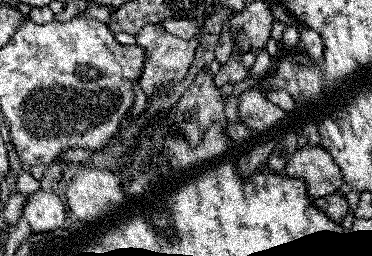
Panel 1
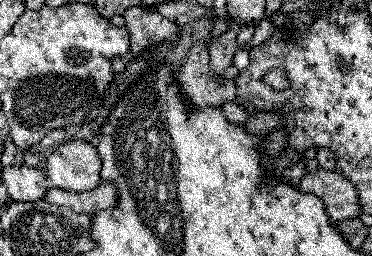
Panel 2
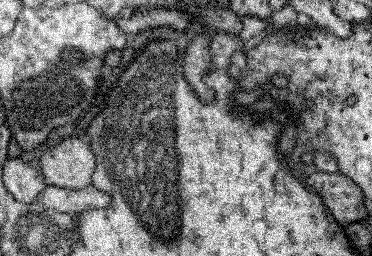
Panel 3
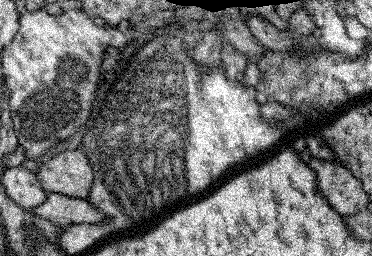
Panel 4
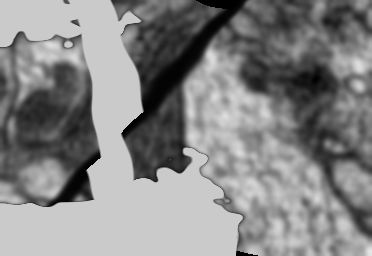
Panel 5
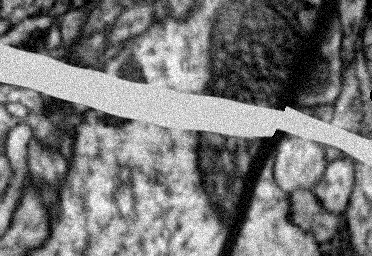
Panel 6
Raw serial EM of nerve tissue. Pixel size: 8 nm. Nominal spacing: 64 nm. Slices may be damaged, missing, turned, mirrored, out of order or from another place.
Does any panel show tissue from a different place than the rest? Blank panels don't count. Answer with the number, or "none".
none

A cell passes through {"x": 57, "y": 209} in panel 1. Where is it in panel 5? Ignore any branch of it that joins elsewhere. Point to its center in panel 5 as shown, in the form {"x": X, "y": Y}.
{"x": 4, "y": 197}

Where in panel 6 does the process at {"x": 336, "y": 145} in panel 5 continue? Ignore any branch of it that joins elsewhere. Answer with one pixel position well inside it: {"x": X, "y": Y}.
{"x": 42, "y": 164}

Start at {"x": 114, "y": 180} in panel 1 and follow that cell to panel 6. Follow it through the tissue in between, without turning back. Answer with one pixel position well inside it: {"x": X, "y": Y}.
{"x": 295, "y": 165}

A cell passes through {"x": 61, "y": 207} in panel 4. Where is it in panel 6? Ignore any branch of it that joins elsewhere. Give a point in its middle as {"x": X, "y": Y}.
{"x": 305, "y": 212}

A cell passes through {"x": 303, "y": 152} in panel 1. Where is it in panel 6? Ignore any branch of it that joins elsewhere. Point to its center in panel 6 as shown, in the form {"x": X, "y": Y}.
{"x": 30, "y": 229}

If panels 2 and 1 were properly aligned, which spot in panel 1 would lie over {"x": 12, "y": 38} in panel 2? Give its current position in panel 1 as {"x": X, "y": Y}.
{"x": 19, "y": 50}

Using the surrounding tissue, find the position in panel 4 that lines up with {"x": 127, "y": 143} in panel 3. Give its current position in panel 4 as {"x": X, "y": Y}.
{"x": 132, "y": 154}

